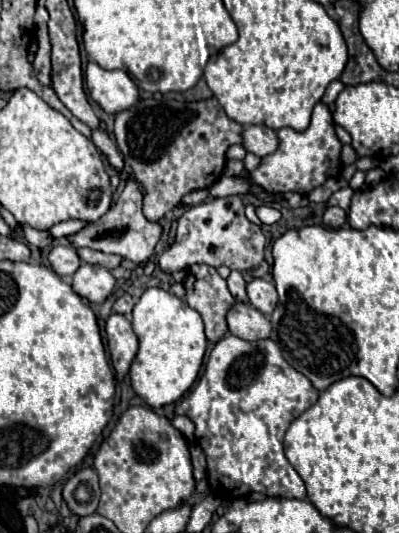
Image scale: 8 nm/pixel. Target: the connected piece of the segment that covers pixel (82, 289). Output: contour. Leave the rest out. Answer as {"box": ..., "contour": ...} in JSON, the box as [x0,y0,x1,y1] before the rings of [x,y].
{"box":[73,264,115,304],"contour":[[[81,264],[73,274],[73,290],[91,304],[101,304],[113,292],[115,278],[103,266]]]}

